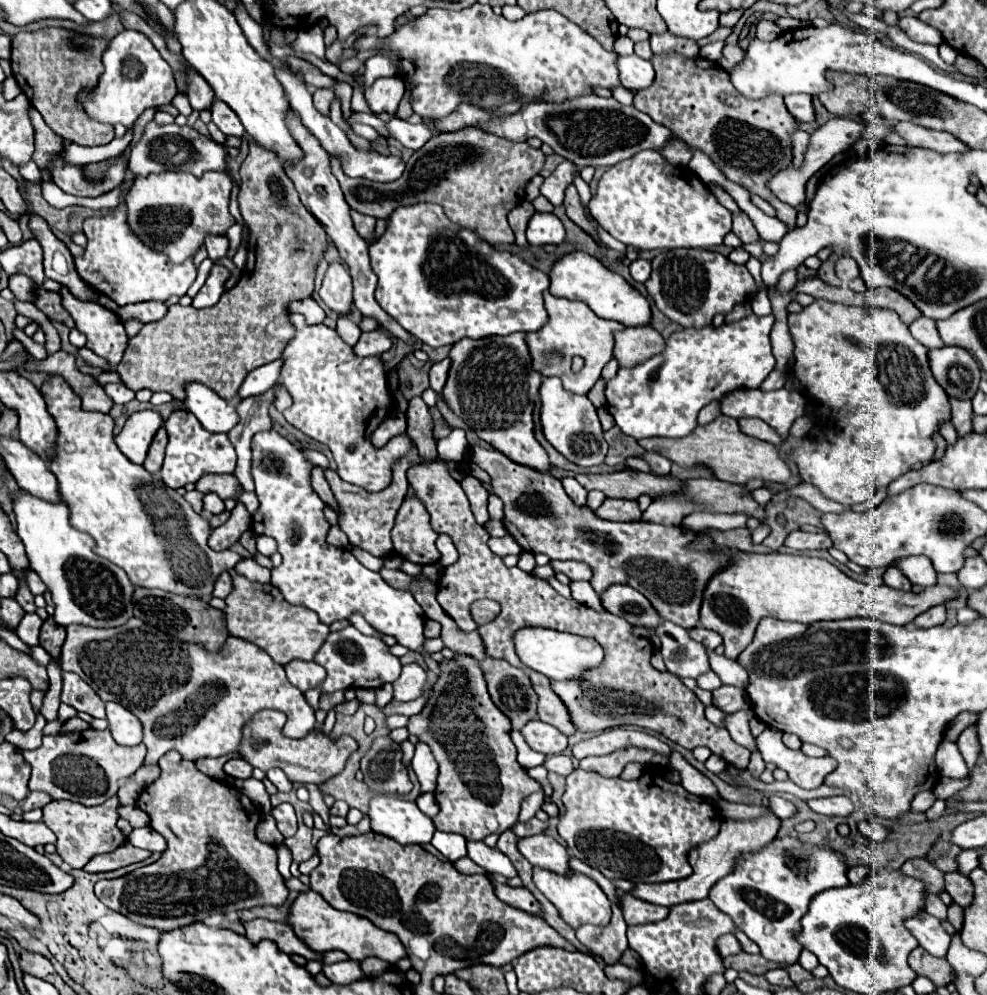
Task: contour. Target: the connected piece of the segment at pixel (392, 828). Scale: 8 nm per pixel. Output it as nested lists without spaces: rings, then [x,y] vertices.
[[[373,796],[367,816],[373,832],[401,844],[427,844],[435,832],[431,818],[417,808],[417,802],[393,802],[393,798]]]

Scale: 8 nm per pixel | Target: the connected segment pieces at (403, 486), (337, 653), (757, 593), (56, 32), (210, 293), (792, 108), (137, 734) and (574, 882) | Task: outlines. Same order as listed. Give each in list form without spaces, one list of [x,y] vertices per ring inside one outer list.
[[[415,444],[411,446],[411,450],[399,460],[395,462],[395,466],[391,468],[393,470],[393,480],[391,484],[381,490],[381,492],[367,492],[359,486],[353,486],[349,482],[343,482],[335,470],[325,470],[325,478],[339,502],[339,508],[341,508],[341,516],[339,516],[339,526],[341,530],[347,534],[349,542],[353,546],[359,546],[363,550],[367,550],[369,554],[377,556],[377,558],[389,558],[395,554],[393,550],[393,544],[391,544],[391,528],[393,528],[393,522],[395,522],[395,514],[407,494],[407,470],[413,466],[413,464],[421,464],[421,458],[417,454],[417,448]]]
[[[347,626],[339,632],[331,632],[325,644],[317,650],[313,660],[327,670],[325,682],[305,692],[307,702],[315,710],[319,708],[319,699],[316,698],[322,694],[331,694],[335,690],[347,690],[347,688],[373,688],[375,690],[387,682],[395,682],[401,674],[401,662],[389,652],[389,646],[381,638],[365,636],[353,626]]]
[[[731,550],[731,564],[715,574],[707,584],[701,604],[699,626],[715,630],[723,638],[725,656],[737,660],[737,656],[753,640],[761,618],[777,618],[791,622],[821,622],[843,618],[873,618],[887,624],[905,626],[913,622],[925,610],[947,604],[961,596],[959,588],[929,586],[921,594],[893,590],[889,586],[869,586],[845,576],[839,568],[821,558],[809,558],[803,554],[749,554]]]
[[[51,26],[33,32],[19,32],[13,36],[11,68],[17,84],[29,98],[31,106],[41,112],[45,124],[67,142],[81,146],[99,146],[109,144],[115,138],[113,126],[87,118],[77,100],[79,92],[85,88],[93,90],[99,74],[103,74],[101,56],[107,46],[107,38],[93,38],[87,34],[83,36],[73,30]]]
[[[213,266],[207,276],[207,282],[199,290],[199,294],[193,298],[193,306],[195,308],[215,306],[215,302],[219,302],[223,290],[225,290],[225,282],[229,280],[229,276],[231,276],[231,272],[225,266]]]
[[[789,94],[785,96],[785,106],[793,114],[793,118],[797,118],[799,122],[815,122],[811,100],[813,96],[809,94]]]
[[[107,702],[107,722],[117,744],[135,746],[141,742],[141,722],[117,702]]]
[[[539,866],[533,868],[533,882],[539,888],[539,892],[557,908],[559,916],[565,924],[569,924],[573,930],[583,924],[593,926],[607,926],[611,920],[611,902],[599,888],[595,880],[591,880],[585,874],[579,872],[567,872],[567,874],[555,874],[551,870],[541,870]]]

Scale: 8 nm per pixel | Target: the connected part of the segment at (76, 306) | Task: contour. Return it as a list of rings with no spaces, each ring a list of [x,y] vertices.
[[[67,288],[61,290],[61,298],[65,310],[75,320],[77,330],[87,336],[87,348],[105,358],[111,368],[117,368],[129,340],[117,314],[95,302],[83,302],[75,298]]]

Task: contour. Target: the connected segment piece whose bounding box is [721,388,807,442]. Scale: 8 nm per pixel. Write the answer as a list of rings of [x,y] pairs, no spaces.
[[[735,390],[727,394],[721,400],[721,412],[725,416],[743,418],[743,416],[755,416],[765,420],[777,434],[783,438],[783,442],[789,436],[789,428],[795,418],[805,414],[807,398],[801,392],[795,390]]]

